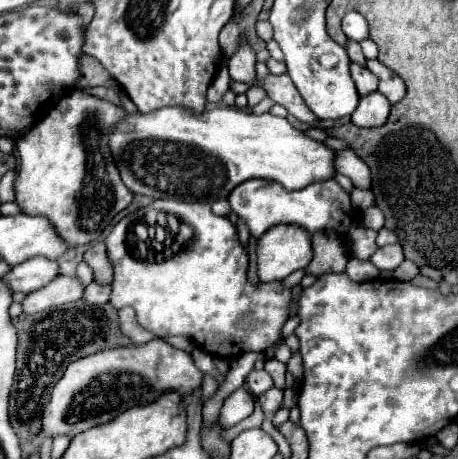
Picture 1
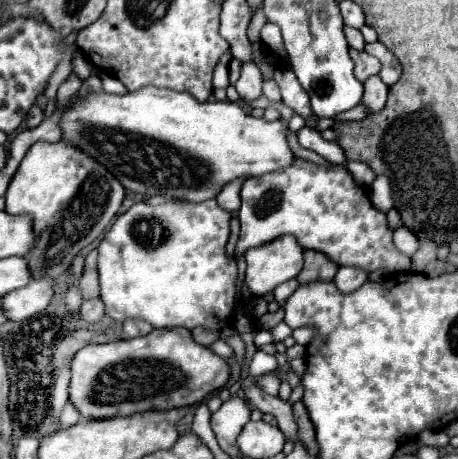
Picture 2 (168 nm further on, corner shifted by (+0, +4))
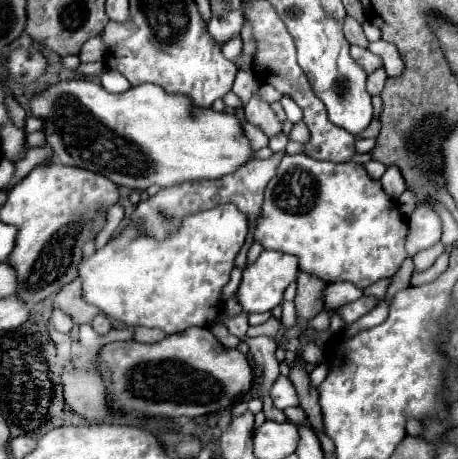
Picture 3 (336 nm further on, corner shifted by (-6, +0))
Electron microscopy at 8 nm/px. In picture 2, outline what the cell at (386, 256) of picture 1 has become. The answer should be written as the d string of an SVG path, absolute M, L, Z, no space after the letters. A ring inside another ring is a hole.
M400 226L398 230L394 230L394 246L396 246L402 254L412 256L412 254L418 250L420 240L418 240L418 236L416 236L408 226Z

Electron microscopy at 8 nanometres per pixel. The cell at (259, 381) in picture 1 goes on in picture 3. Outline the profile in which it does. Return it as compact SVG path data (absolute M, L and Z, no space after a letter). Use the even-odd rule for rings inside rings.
M278 376L278 380L274 382L272 390L270 390L270 396L274 400L274 406L284 410L288 406L298 406L298 396L296 396L296 390L292 386L292 382L284 376Z

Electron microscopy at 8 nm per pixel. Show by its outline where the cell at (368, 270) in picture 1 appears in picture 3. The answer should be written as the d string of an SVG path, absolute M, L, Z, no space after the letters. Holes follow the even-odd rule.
M334 282L326 288L324 292L324 304L326 308L330 310L336 310L344 304L350 304L354 300L358 300L364 292L360 288L354 288L352 284L346 284L346 282Z

